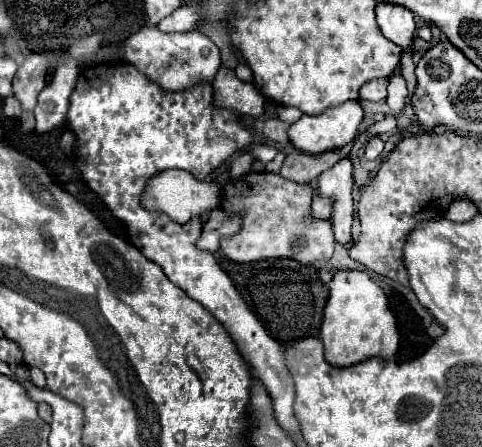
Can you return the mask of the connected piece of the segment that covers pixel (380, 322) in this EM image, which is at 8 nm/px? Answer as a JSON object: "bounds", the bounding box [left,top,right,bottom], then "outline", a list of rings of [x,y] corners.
{"bounds":[321,269,400,367],"outline":[[[341,269],[333,275],[321,325],[321,339],[325,343],[325,359],[337,367],[349,367],[373,355],[391,359],[397,354],[400,342],[397,317],[389,307],[385,291],[367,271]]]}

